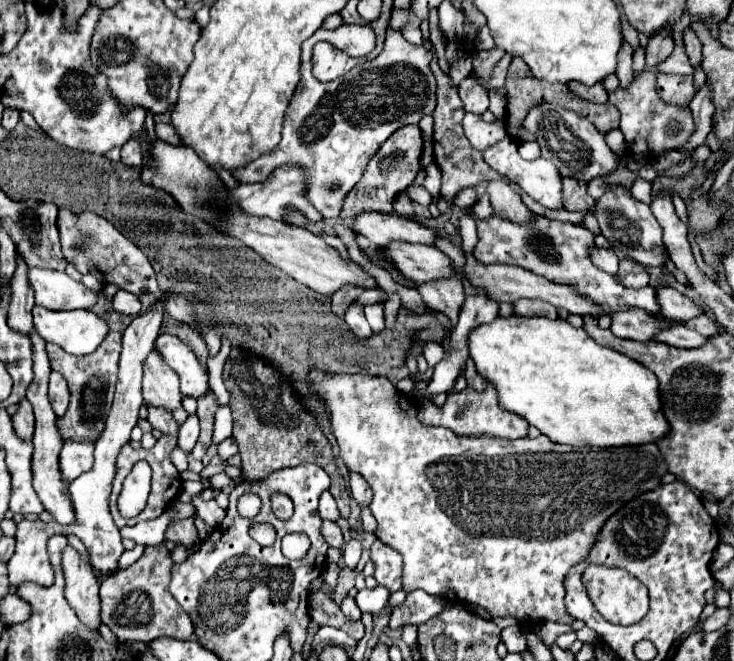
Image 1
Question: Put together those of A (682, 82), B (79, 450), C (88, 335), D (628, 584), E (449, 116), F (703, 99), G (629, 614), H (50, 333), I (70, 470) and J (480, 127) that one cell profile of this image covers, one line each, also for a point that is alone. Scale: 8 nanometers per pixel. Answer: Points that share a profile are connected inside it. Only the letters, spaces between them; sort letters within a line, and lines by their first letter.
A
B I
C H
D G
E
F
J

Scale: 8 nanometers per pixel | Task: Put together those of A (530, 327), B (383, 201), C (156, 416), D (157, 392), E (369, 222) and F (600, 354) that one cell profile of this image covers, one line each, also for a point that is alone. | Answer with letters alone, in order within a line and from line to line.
A F
B
C
D
E

